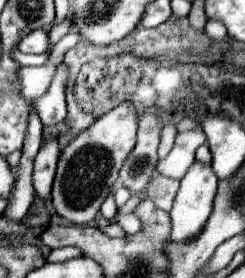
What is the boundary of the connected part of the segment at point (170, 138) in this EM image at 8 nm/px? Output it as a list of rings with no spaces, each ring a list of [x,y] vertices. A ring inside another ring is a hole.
[[[172,124],[164,126],[162,128],[162,138],[160,138],[160,148],[158,148],[158,158],[166,158],[168,152],[170,152],[170,144],[174,144],[174,138],[176,138],[176,128]]]

